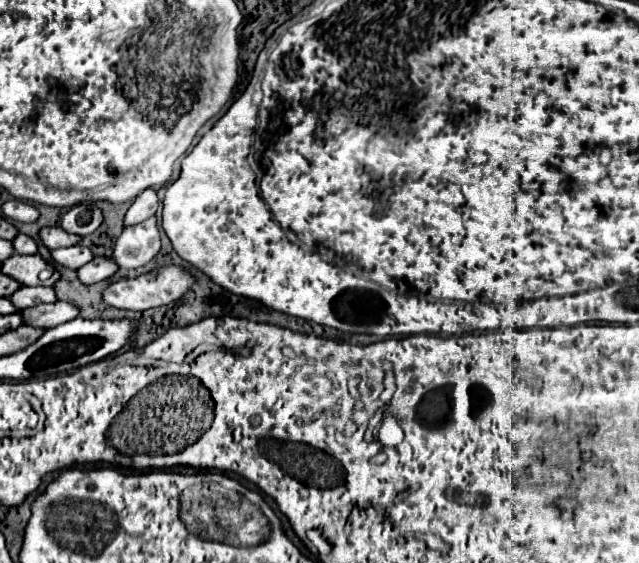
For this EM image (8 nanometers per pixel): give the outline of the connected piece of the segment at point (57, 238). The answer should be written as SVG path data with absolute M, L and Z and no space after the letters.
M54 226L54 228L40 228L40 240L46 248L54 250L54 248L64 248L64 246L74 246L82 238L68 234L68 232L62 232L60 226Z

